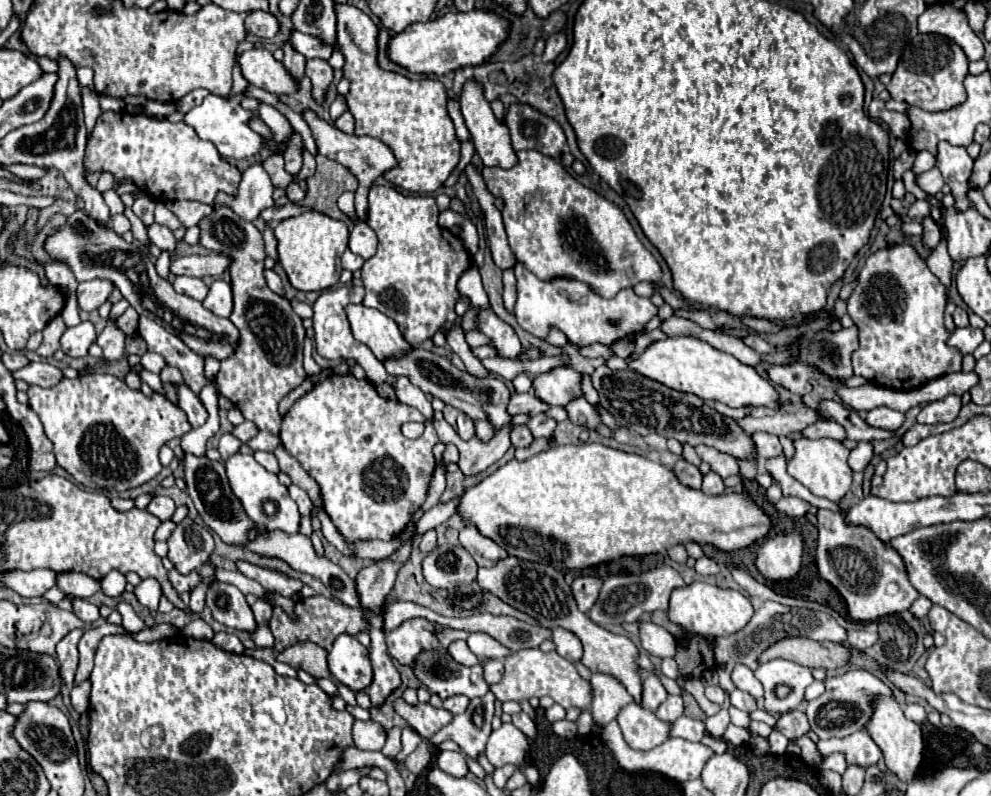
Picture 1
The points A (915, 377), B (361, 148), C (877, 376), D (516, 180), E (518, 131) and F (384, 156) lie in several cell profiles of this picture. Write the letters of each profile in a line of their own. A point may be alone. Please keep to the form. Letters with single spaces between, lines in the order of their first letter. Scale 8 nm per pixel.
A C
B F
D
E

